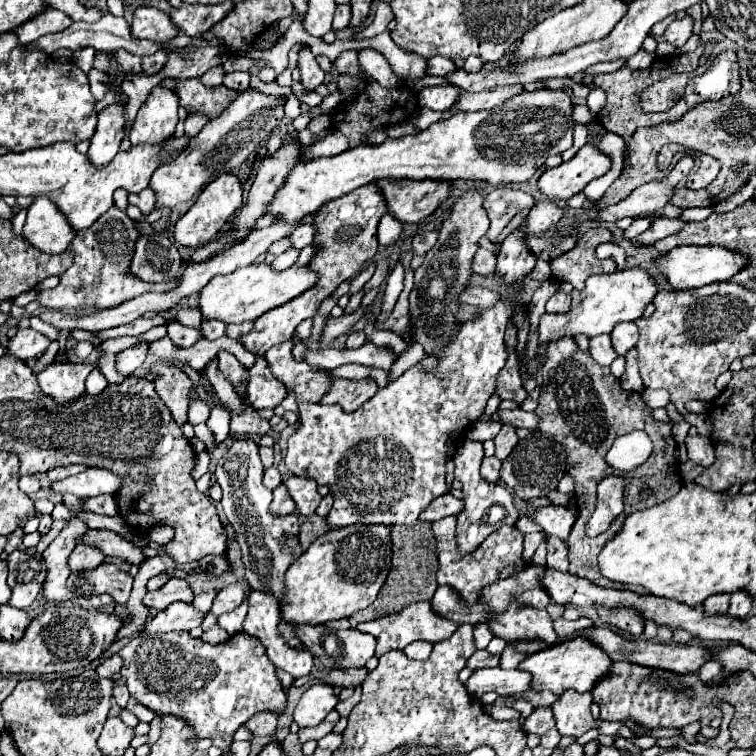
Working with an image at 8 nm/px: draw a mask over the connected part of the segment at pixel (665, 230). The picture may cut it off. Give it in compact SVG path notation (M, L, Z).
M660 216L660 218L656 218L652 222L652 226L644 234L636 236L634 242L638 242L638 244L654 244L660 238L666 238L670 234L676 234L684 226L686 226L686 222L682 218L666 218L666 216Z

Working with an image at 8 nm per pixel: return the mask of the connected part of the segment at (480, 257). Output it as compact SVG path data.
M480 248L474 256L474 270L476 270L476 274L492 276L494 270L496 270L496 256L490 250Z

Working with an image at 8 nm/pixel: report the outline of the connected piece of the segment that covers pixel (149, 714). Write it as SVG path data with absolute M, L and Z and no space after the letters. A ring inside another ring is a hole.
M130 698L126 704L126 710L132 712L140 722L152 722L152 718L156 716L152 710L148 710L146 706L142 706L140 702L136 702L136 698Z

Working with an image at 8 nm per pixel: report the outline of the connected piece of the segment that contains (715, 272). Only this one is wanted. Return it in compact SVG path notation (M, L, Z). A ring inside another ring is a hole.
M678 246L676 250L670 250L668 254L656 258L652 264L674 290L690 290L712 282L726 282L742 266L746 266L746 262L748 260L742 254L734 254L722 246Z

